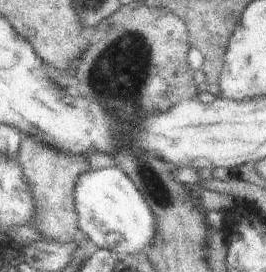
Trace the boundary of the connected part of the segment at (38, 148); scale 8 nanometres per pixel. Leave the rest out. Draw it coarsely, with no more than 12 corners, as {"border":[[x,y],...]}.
{"border":[[22,136],[16,155],[48,242],[79,234],[74,187],[90,170]]}

